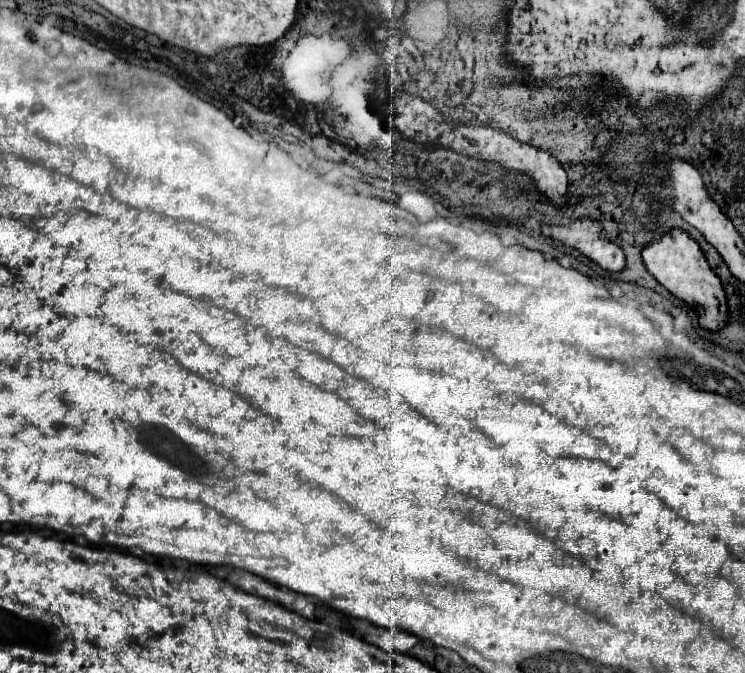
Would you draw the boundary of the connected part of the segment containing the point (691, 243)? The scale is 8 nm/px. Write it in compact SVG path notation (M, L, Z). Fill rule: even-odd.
M674 228L666 232L660 240L654 240L644 246L642 250L644 266L648 272L676 298L684 300L688 306L692 306L698 314L698 322L706 330L720 330L728 320L728 304L724 296L724 288L720 284L720 278L712 272L708 266L706 256L702 254L696 240L684 232L682 228Z

